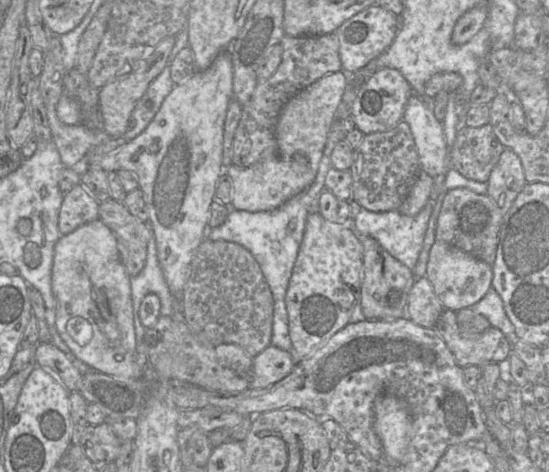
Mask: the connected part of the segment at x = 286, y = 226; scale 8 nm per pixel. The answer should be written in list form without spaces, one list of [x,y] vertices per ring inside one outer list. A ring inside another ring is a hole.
[[[334,119],[316,178],[306,190],[290,198],[282,206],[274,210],[249,212],[230,209],[225,222],[218,227],[212,228],[208,233],[208,237],[212,241],[224,240],[240,244],[249,250],[258,262],[273,297],[273,327],[270,344],[289,351],[293,357],[294,366],[301,359],[294,350],[289,335],[285,296],[303,240],[307,217],[310,213],[318,212],[319,198],[325,190],[326,175],[332,167],[331,153],[337,142],[344,139],[343,121]]]

